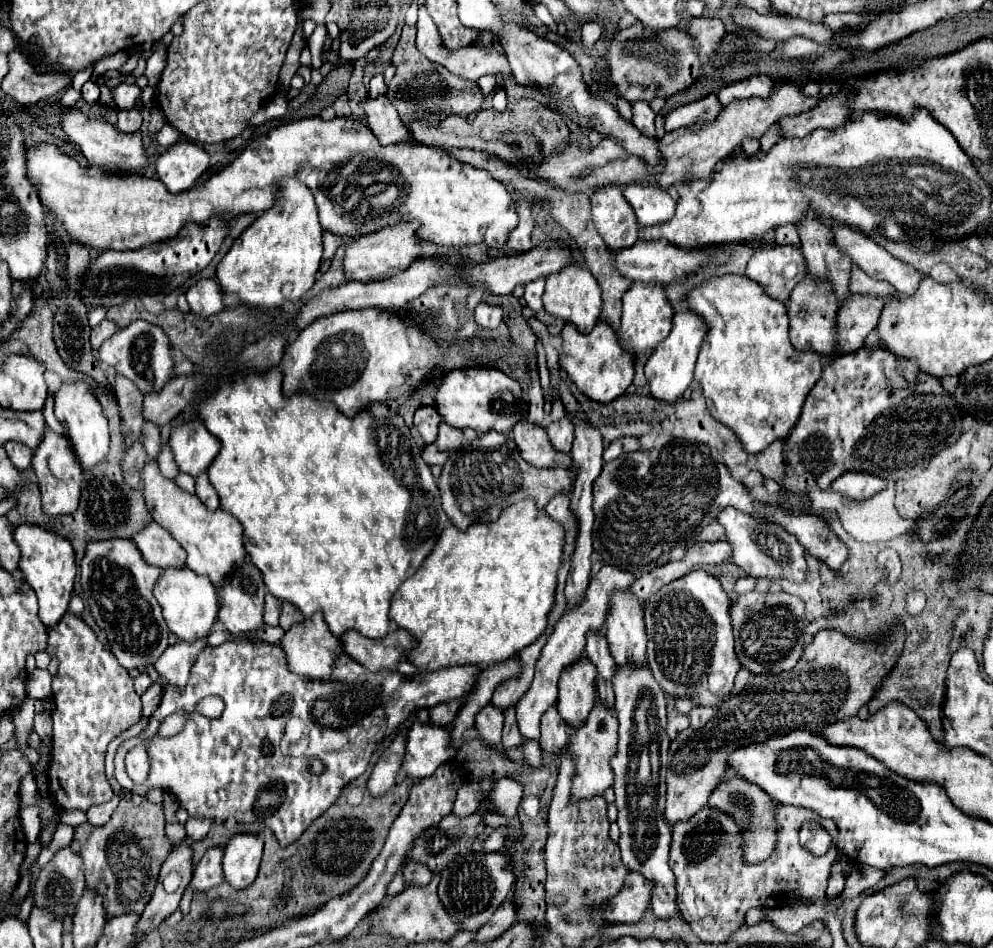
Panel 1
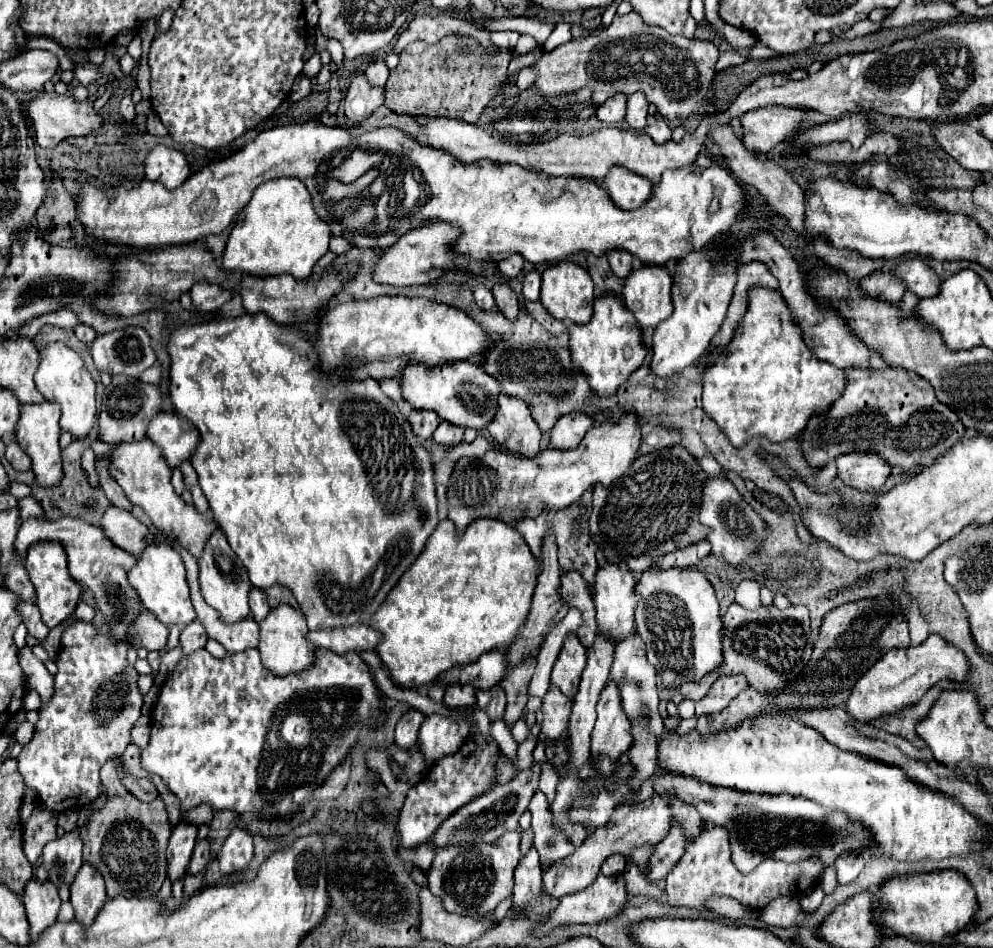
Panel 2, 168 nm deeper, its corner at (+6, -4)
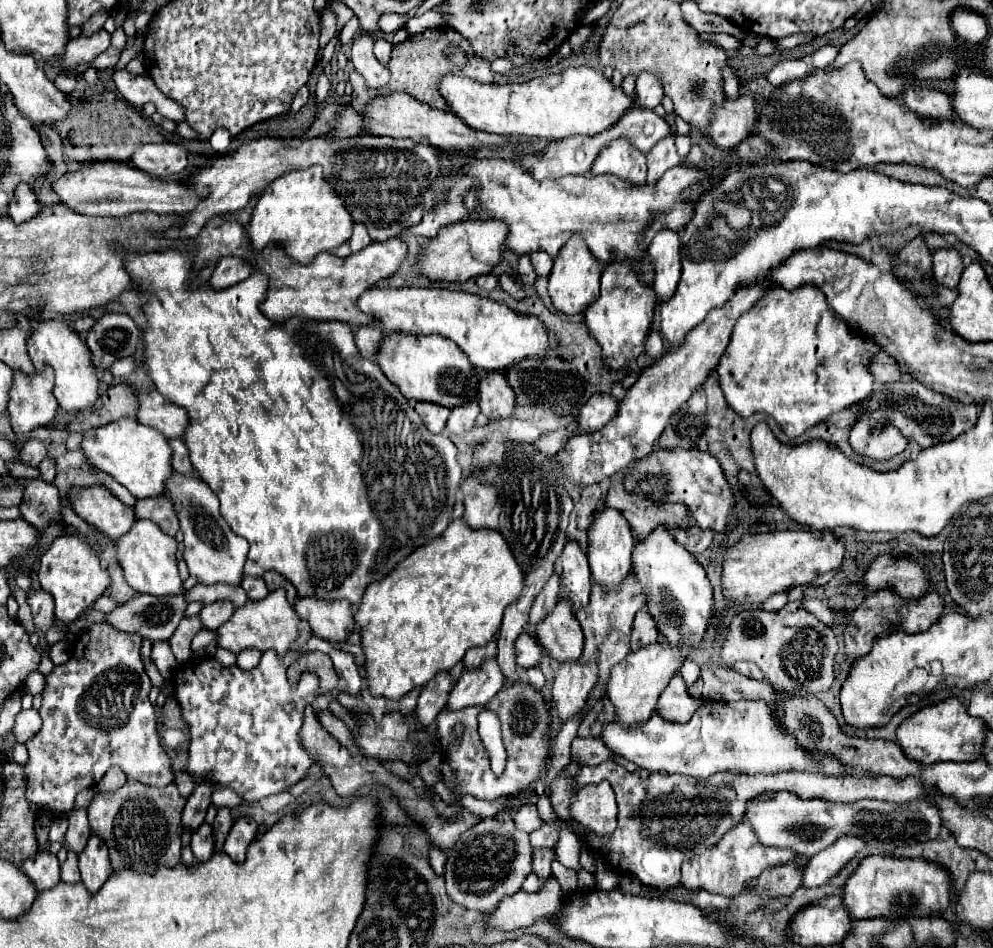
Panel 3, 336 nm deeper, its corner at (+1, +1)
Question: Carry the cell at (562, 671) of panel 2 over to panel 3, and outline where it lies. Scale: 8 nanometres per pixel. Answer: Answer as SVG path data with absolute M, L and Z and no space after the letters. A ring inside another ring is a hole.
M557 598L553 610L537 624L535 634L553 660L579 660L583 650L583 632L571 610L569 600Z

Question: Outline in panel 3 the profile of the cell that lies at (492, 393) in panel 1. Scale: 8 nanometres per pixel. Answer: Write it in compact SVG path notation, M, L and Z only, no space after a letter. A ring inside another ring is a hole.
M393 332L389 336L383 336L377 352L377 364L389 378L389 382L397 386L407 400L435 402L445 404L447 408L455 408L461 404L461 400L455 400L455 396L461 396L461 376L471 376L473 370L459 346L437 334L415 336Z

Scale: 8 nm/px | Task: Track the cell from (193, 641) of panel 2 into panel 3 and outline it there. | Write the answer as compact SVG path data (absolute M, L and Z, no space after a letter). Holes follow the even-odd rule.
M217 600L213 604L207 604L201 610L201 620L203 620L203 628L205 630L215 630L219 628L219 624L223 624L225 620L231 618L231 614L235 612L233 602L229 600Z

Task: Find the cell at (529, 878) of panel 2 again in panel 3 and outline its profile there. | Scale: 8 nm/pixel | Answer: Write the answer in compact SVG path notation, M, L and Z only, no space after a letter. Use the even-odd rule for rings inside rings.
M535 848L533 850L533 872L541 880L547 880L551 876L553 858L555 858L555 850L553 848Z

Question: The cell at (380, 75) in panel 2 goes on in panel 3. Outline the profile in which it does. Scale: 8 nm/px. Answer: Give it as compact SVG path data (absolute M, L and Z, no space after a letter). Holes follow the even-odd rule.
M377 38L375 40L375 56L381 64L387 64L389 62L389 56L391 56L391 50L393 50L393 44L385 38Z

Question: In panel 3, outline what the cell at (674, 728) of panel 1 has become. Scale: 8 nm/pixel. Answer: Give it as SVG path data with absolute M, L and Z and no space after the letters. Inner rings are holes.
M789 602L779 612L757 608L735 616L723 642L721 662L731 666L739 660L753 660L773 686L795 696L817 696L819 692L829 690L835 680L837 654L839 644L833 630L807 612L801 602Z

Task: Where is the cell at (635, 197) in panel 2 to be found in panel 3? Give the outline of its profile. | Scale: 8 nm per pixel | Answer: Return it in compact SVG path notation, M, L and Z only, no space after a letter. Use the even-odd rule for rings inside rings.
M623 136L611 140L605 148L601 148L599 156L595 158L595 164L589 170L589 174L593 176L613 174L617 178L629 180L635 186L645 184L645 172L647 172L647 160L643 152L639 152Z

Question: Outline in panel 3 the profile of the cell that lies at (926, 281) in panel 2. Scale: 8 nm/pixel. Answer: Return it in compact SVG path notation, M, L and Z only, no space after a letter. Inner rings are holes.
M945 248L933 252L933 276L941 286L955 288L963 274L963 258L957 250Z

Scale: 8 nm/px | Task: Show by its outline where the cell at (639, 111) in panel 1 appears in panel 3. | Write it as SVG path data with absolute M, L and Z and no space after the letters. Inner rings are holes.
M643 70L637 76L635 94L637 94L637 100L643 108L653 110L657 104L661 104L661 98L665 96L665 92L663 92L663 84L659 78L661 78L659 74L649 72L649 70Z

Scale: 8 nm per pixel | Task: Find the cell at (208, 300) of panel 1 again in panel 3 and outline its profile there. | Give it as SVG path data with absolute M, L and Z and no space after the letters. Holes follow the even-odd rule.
M225 256L217 264L217 268L215 268L215 272L213 272L209 282L211 282L213 288L221 290L221 288L227 288L231 284L237 284L237 282L245 280L251 272L253 272L253 268L251 268L251 264L247 266L245 260L241 260L237 256Z

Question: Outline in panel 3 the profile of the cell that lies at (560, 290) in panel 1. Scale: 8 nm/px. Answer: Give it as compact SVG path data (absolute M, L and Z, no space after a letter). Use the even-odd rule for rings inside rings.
M573 236L561 248L549 274L549 296L553 300L553 306L563 314L577 314L585 310L599 296L599 278L601 278L599 260L595 260L591 250L579 236Z

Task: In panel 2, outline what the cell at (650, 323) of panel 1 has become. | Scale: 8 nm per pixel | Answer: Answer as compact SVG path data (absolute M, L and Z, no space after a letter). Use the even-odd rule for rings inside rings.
M638 267L624 279L622 301L638 327L658 327L672 313L672 279L666 267Z

